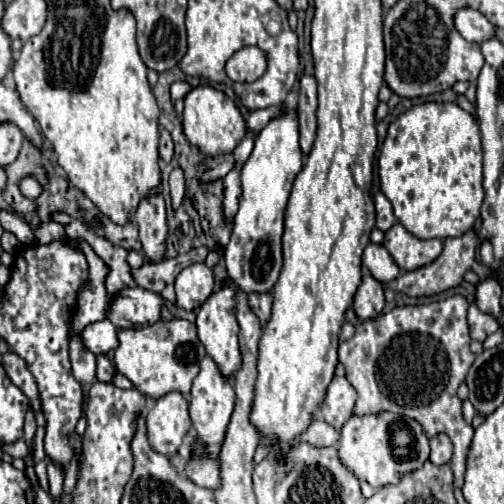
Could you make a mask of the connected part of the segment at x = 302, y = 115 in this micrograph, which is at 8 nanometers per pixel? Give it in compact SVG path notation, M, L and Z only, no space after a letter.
M304 74L300 78L296 112L300 124L300 148L308 154L316 136L316 78L312 74Z

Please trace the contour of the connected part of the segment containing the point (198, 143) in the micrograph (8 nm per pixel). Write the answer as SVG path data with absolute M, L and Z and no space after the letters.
M198 86L184 98L184 136L188 142L200 150L202 156L220 156L220 154L232 154L238 142L246 136L246 122L234 104L232 98L228 98L222 90L216 90L212 86Z

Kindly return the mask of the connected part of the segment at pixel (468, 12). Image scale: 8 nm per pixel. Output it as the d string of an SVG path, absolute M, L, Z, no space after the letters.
M460 8L454 14L454 26L468 42L484 42L494 36L494 24L472 8Z

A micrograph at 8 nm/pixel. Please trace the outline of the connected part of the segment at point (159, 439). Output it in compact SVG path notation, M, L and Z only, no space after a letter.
M170 392L156 400L146 416L146 426L152 450L164 456L174 456L192 426L184 396L180 392Z

